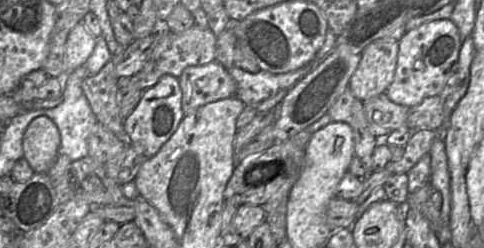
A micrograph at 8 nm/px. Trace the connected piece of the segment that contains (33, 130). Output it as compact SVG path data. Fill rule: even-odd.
M48 116L35 118L28 126L23 139L23 157L35 173L48 173L57 161L61 134Z

